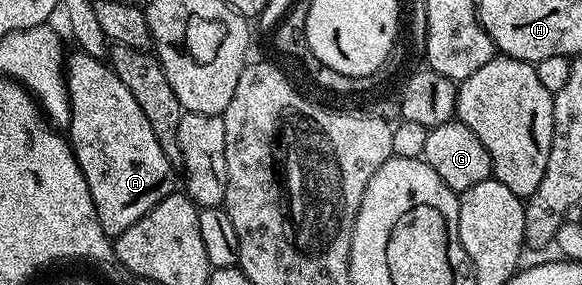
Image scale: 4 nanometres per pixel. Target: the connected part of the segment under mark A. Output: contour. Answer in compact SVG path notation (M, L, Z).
M74 50L74 53L69 53L64 67L66 89L70 95L70 149L88 182L100 226L107 236L117 238L124 230L128 230L128 226L140 222L140 218L144 218L144 214L148 214L152 206L156 206L164 197L175 191L175 165L164 154L164 150L160 150L160 142L156 142L156 134L152 134L152 126L148 126L144 110L140 110L136 98L132 98L132 90L128 90L124 82L120 82L120 78L105 59Z

